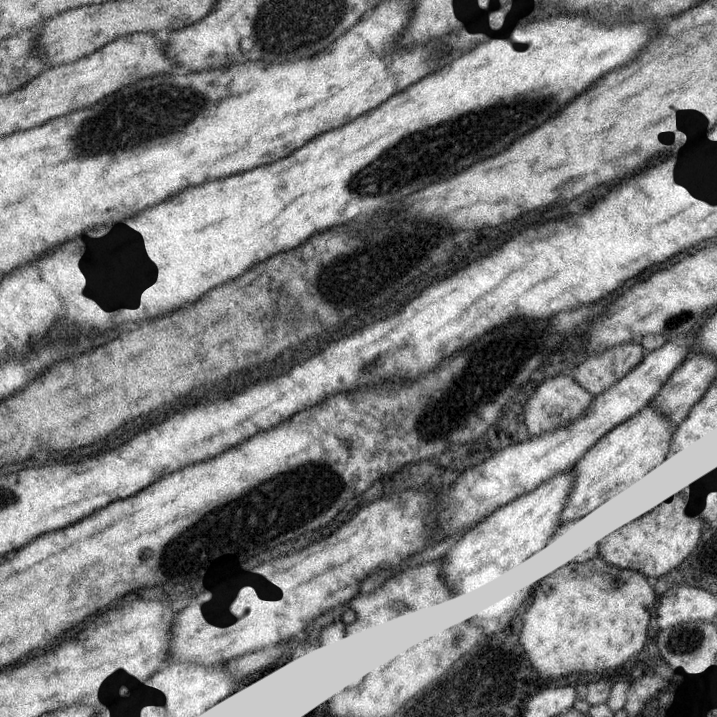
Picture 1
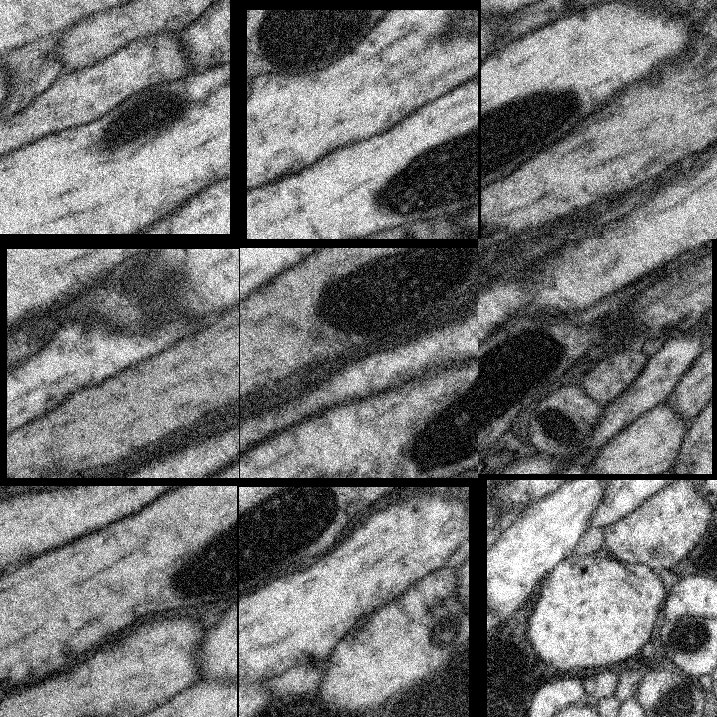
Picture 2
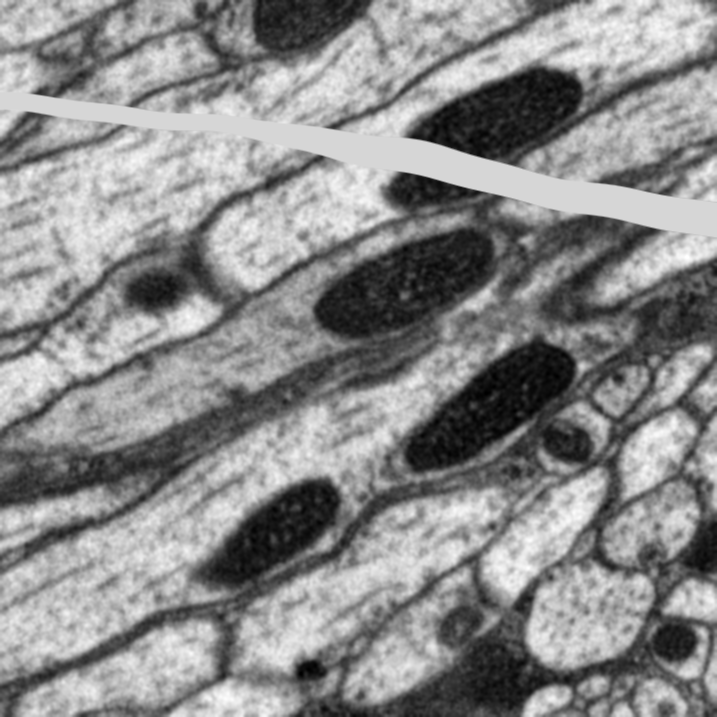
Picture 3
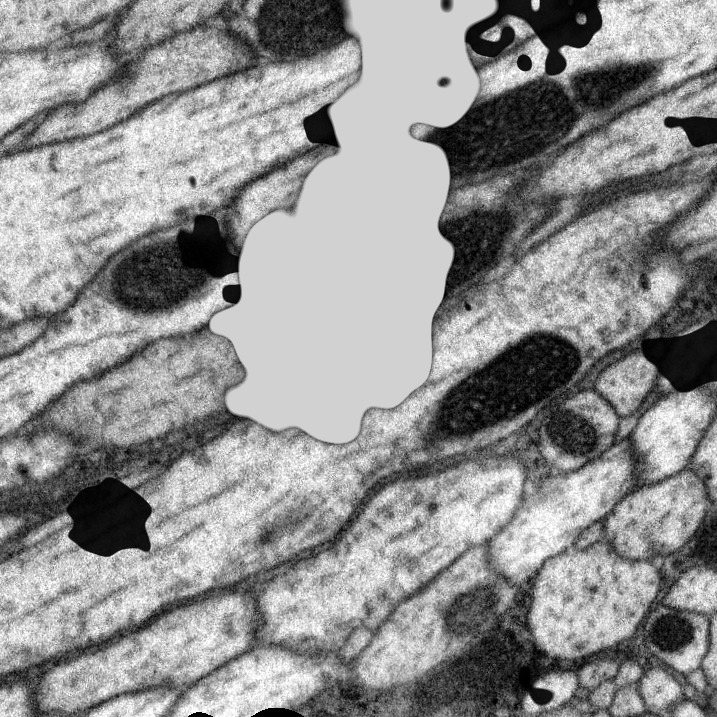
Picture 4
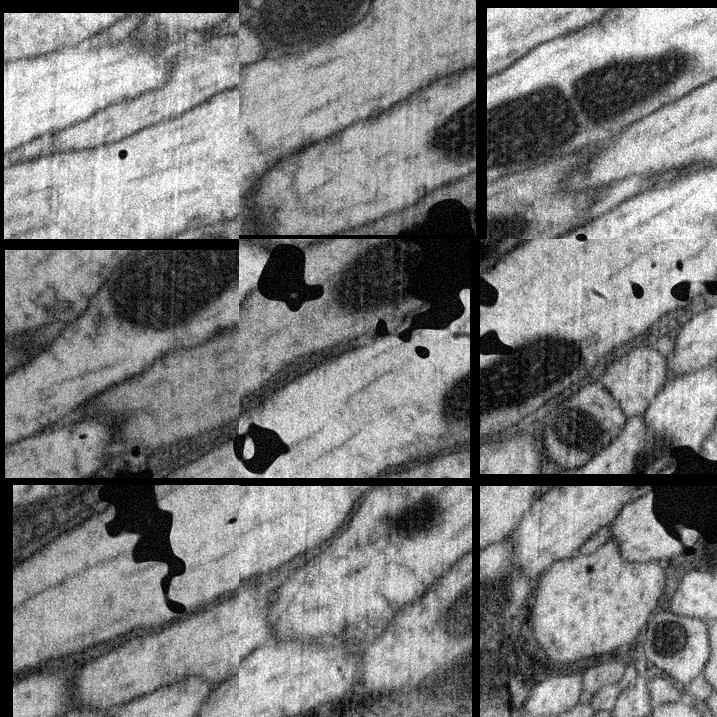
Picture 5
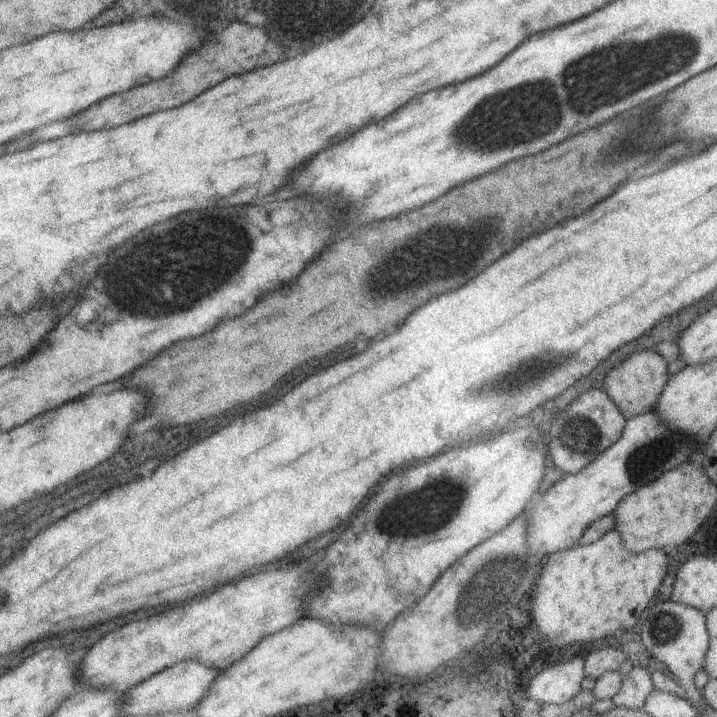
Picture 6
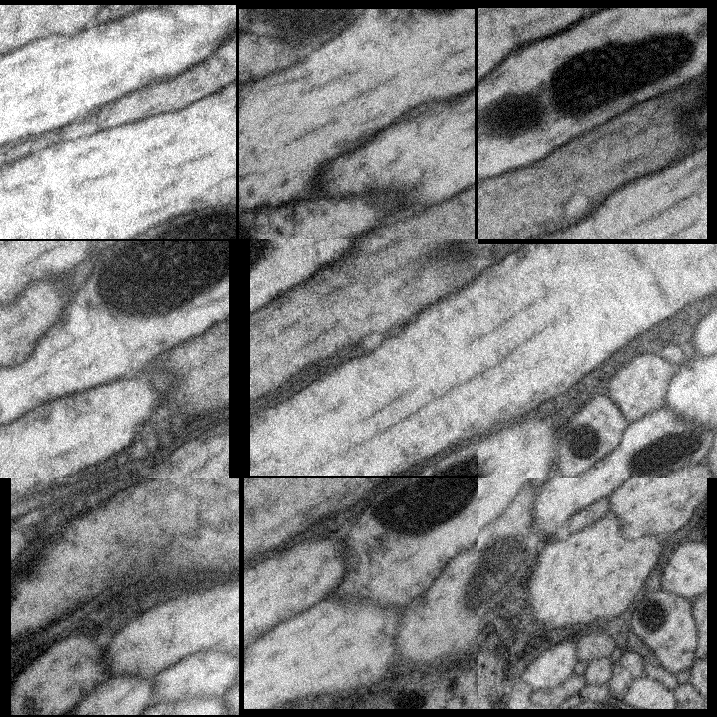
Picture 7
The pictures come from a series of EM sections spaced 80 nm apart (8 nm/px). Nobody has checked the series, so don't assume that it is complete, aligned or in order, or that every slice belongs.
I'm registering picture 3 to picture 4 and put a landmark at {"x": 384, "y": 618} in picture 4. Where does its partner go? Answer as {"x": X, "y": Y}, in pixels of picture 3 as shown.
{"x": 382, "y": 630}

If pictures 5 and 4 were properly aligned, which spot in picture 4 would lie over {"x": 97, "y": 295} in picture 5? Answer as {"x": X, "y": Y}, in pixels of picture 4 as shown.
{"x": 93, "y": 284}

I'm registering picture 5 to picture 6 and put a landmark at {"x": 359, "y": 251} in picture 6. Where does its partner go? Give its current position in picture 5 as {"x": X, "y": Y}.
{"x": 350, "y": 250}

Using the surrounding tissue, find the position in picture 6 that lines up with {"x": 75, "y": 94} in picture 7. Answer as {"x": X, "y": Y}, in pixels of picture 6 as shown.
{"x": 79, "y": 90}

